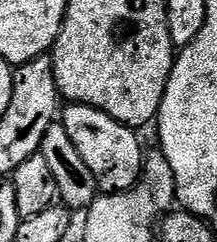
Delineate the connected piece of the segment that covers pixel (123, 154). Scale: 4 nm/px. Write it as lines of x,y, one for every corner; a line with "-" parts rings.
70,104
61,111
60,125
72,136
76,152
84,159
84,164
96,176
96,184
103,195
125,194
138,183
142,176
144,153
142,142
131,127
120,124
112,116
100,112
91,106

